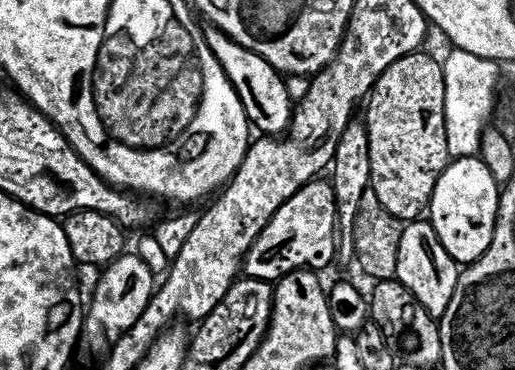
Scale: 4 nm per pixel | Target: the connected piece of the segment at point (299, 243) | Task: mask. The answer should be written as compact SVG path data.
M314 179L302 187L267 223L263 235L245 257L243 273L246 278L276 283L300 269L322 271L333 265L337 256L338 226L336 195L332 184Z

